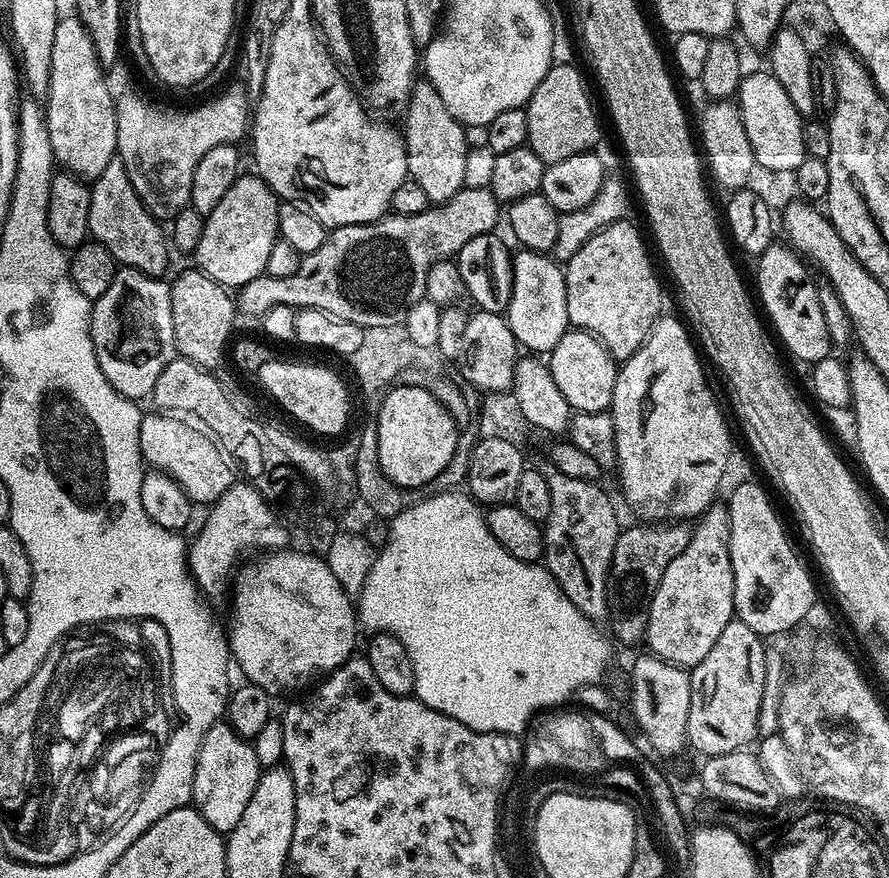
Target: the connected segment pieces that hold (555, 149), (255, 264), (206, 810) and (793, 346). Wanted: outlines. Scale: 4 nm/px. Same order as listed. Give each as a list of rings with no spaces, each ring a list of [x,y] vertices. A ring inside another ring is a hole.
[[[553,63],[552,69],[542,78],[538,90],[527,102],[528,143],[527,147],[542,158],[544,165],[562,162],[562,158],[571,158],[574,154],[591,152],[600,140],[600,124],[596,121],[596,112],[592,109],[592,100],[588,97],[588,88],[584,85],[584,76],[568,64]]]
[[[251,175],[237,176],[222,202],[218,202],[218,206],[204,217],[202,238],[194,253],[195,267],[229,290],[238,290],[250,282],[250,278],[265,275],[264,267],[266,262],[270,262],[270,250],[274,250],[280,235],[278,210],[281,201],[260,175]]]
[[[217,722],[210,726],[210,730],[206,730],[202,746],[197,752],[194,782],[190,785],[191,803],[202,814],[202,818],[214,826],[214,830],[221,834],[230,833],[234,826],[238,826],[262,771],[253,741],[239,736],[227,722]]]
[[[773,242],[771,244],[768,245],[768,249],[766,249],[766,251],[762,252],[762,253],[759,253],[759,256],[758,256],[758,259],[757,260],[760,260],[757,262],[756,264],[756,288],[758,291],[760,291],[760,300],[759,300],[759,303],[762,305],[762,308],[763,308],[763,304],[764,303],[764,308],[766,311],[768,311],[768,316],[770,319],[772,319],[772,324],[771,324],[771,327],[774,329],[774,332],[775,332],[775,328],[776,327],[776,332],[775,332],[775,335],[778,337],[778,340],[779,340],[779,336],[780,335],[780,340],[779,340],[779,343],[781,345],[783,345],[782,343],[785,344],[786,347],[789,348],[790,351],[793,352],[794,355],[797,356],[798,359],[800,360],[808,360],[807,362],[815,362],[817,360],[821,360],[822,358],[826,358],[832,351],[833,351],[833,348],[834,348],[834,345],[833,345],[833,342],[832,342],[832,339],[830,338],[830,334],[828,333],[828,331],[826,330],[826,318],[822,318],[822,306],[818,306],[818,294],[816,293],[816,284],[813,283],[813,281],[808,281],[808,268],[809,268],[809,265],[807,263],[805,263],[805,261],[803,259],[801,259],[801,257],[799,255],[797,255],[797,253],[795,251],[793,251],[793,249],[791,247],[789,247],[789,245],[787,243],[784,243],[784,242],[781,242],[781,244],[779,244],[779,242]]]

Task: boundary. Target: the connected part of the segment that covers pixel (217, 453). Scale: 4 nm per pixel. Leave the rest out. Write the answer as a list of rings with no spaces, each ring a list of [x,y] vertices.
[[[152,410],[152,413],[141,415],[140,418],[140,456],[145,465],[152,470],[163,470],[176,479],[182,486],[182,490],[187,494],[193,505],[211,506],[216,503],[230,486],[237,483],[238,476],[234,469],[233,461],[222,451],[219,443],[215,439],[203,436],[200,432],[195,432],[188,424],[183,424],[183,419],[172,414],[165,414],[160,410]]]

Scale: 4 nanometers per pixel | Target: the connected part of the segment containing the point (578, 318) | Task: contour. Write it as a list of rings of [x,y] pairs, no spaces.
[[[627,219],[616,220],[595,232],[588,241],[566,262],[564,281],[566,282],[566,314],[573,329],[597,336],[612,355],[612,359],[623,362],[632,357],[648,336],[652,324],[661,315],[660,280],[652,269],[648,248],[640,237],[640,232]]]

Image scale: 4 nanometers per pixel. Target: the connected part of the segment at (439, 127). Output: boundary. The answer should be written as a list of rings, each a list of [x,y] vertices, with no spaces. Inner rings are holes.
[[[426,78],[417,79],[416,85],[412,87],[412,93],[408,99],[408,107],[403,109],[404,128],[402,127],[402,139],[406,150],[406,162],[408,163],[408,175],[418,186],[422,186],[422,191],[426,198],[433,205],[443,206],[448,200],[454,198],[465,187],[466,160],[470,151],[468,136],[465,125],[446,110],[446,102],[442,102],[442,97],[438,95],[438,90]]]

